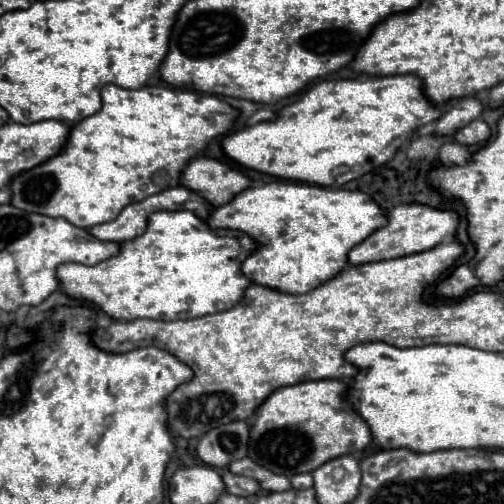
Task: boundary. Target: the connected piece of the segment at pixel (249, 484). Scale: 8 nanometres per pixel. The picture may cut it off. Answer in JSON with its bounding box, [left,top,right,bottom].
[222,470,260,496]

